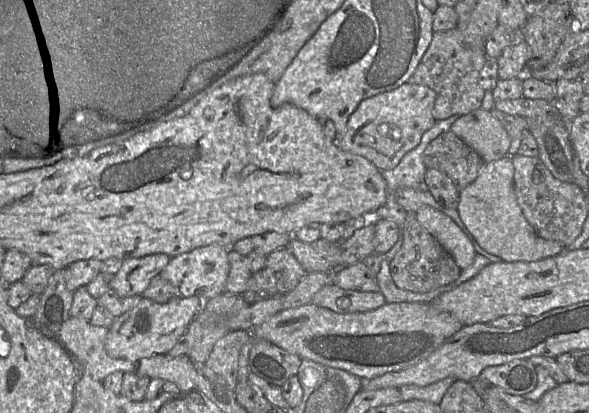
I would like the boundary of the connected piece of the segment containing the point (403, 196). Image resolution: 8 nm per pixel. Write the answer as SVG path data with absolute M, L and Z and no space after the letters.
M403 188L396 191L395 199L407 212L416 212L421 206L430 206L441 211L449 216L466 233L478 254L485 256L492 263L503 261L500 257L487 252L479 245L472 233L461 220L457 209L448 209L439 204L429 190L421 191L413 188Z

